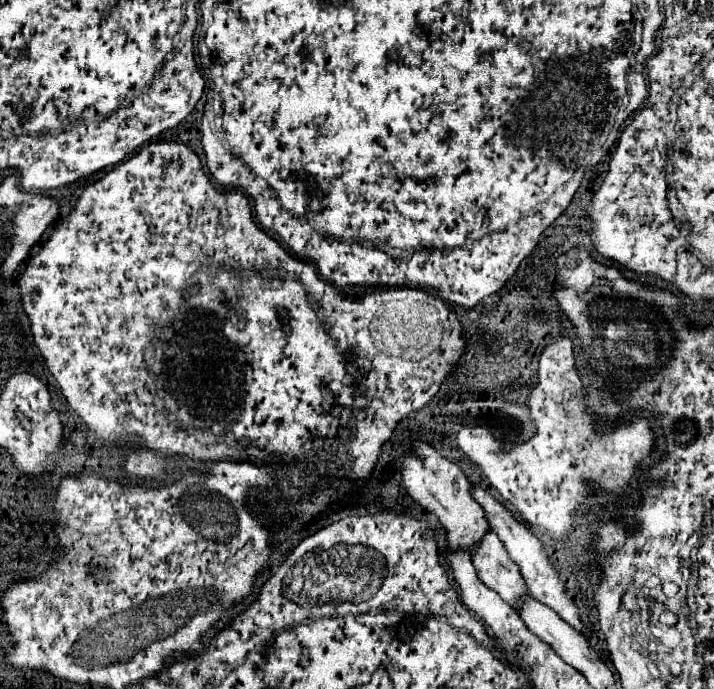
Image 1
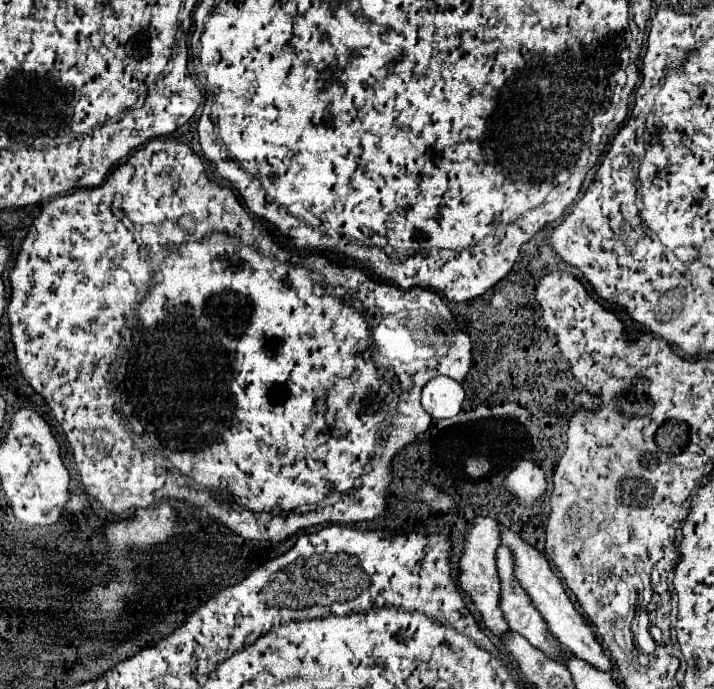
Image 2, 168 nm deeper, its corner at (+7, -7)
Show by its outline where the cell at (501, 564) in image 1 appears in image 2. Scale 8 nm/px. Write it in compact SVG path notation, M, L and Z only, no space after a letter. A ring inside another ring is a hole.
M505 546L497 548L495 554L495 564L497 564L497 574L501 580L501 594L499 594L499 608L503 612L505 622L509 624L509 628L513 632L519 632L521 636L525 636L527 640L531 640L531 644L539 650L543 650L547 656L551 656L553 660L557 660L557 648L561 648L561 644L555 644L555 638L549 634L545 620L541 618L541 614L533 608L527 592L521 588L521 584L517 582L517 578L513 576L513 558L509 556L509 550Z

